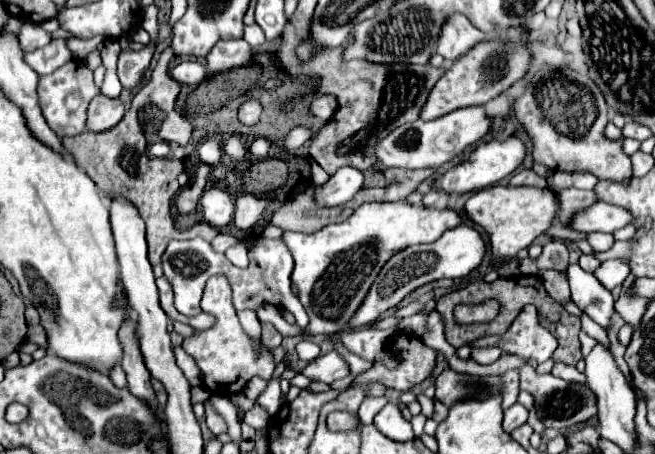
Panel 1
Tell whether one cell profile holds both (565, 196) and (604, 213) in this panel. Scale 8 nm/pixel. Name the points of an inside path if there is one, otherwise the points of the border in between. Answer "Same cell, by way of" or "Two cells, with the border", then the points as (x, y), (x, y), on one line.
Two cells, with the border (566, 225), (567, 219), (571, 217), (571, 213), (577, 212), (579, 209), (591, 206), (592, 204), (595, 204), (597, 201)

